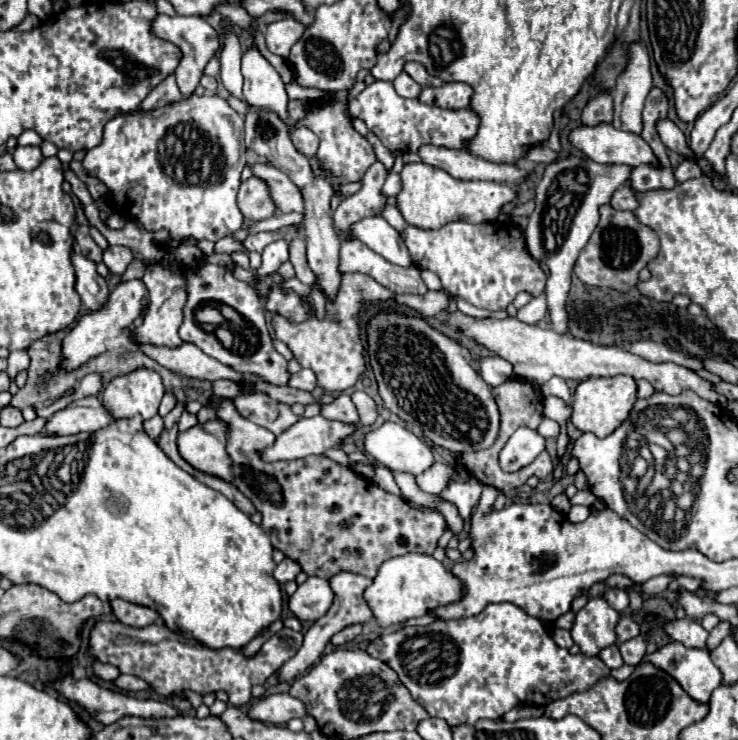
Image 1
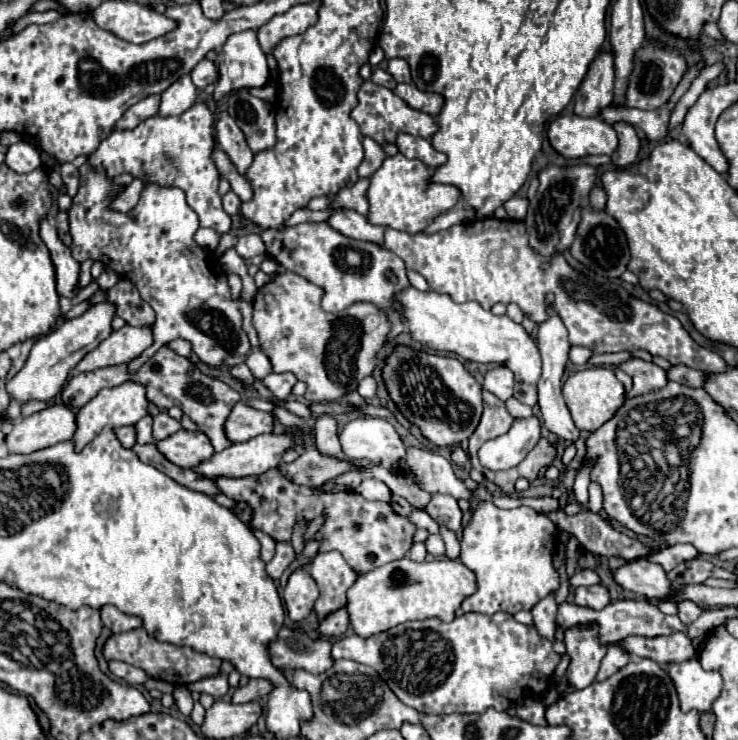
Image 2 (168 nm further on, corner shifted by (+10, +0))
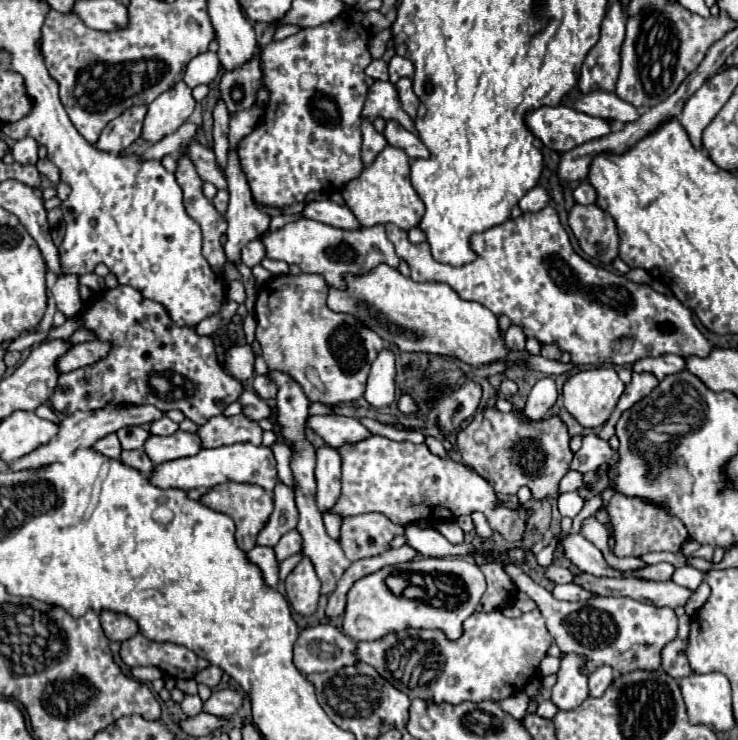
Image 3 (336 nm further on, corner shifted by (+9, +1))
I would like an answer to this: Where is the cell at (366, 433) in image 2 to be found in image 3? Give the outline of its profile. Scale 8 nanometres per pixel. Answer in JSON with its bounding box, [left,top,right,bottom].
[309,415,371,447]

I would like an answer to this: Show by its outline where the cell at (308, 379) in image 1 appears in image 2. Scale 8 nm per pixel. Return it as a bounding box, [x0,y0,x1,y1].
[264,374,296,398]

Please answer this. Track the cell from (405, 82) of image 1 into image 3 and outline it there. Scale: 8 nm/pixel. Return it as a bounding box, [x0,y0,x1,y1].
[365,59,389,81]

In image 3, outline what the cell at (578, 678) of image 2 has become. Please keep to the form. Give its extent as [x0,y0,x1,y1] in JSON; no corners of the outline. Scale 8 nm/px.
[551,655,589,709]

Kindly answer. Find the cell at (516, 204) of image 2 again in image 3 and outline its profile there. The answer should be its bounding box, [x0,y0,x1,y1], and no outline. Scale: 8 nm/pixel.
[519,187,547,213]

